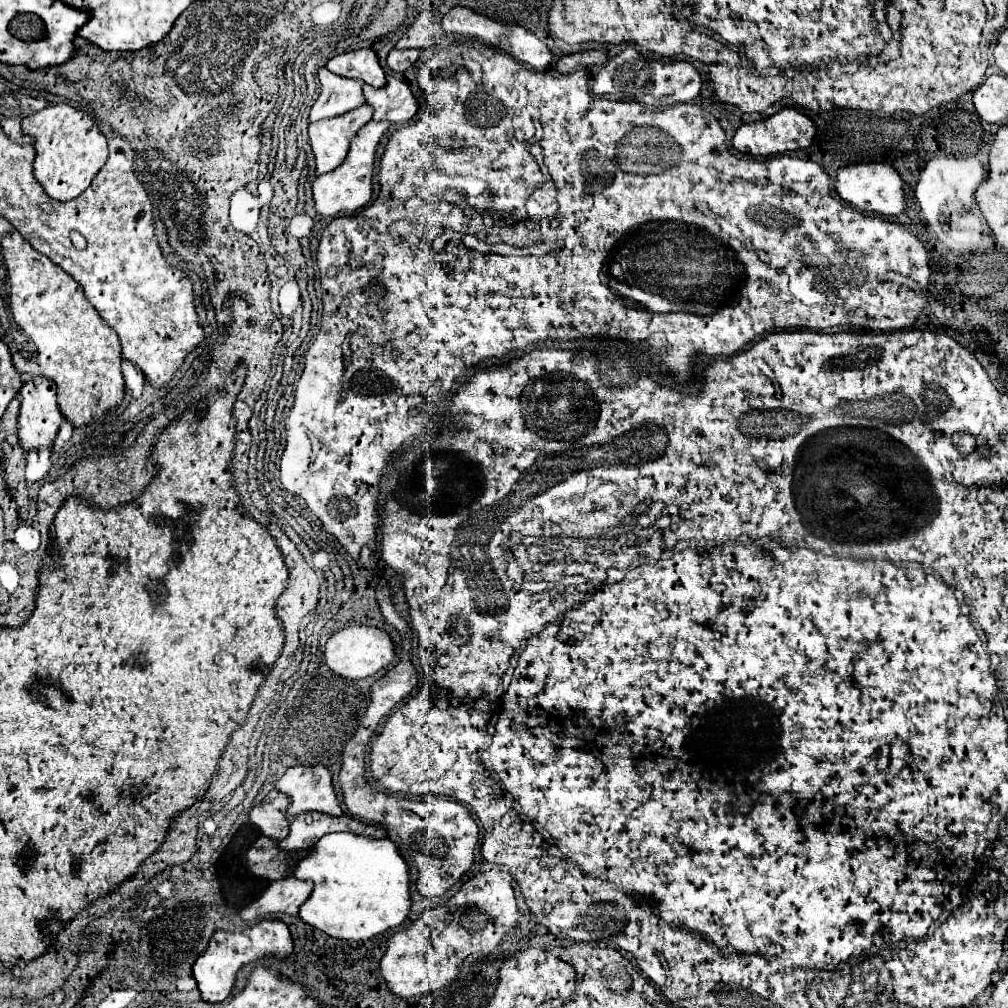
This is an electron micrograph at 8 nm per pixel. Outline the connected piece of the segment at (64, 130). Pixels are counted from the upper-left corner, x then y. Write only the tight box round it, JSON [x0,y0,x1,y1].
[21,103,107,201]

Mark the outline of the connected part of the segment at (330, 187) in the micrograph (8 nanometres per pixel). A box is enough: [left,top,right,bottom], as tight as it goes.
[313,121,389,217]

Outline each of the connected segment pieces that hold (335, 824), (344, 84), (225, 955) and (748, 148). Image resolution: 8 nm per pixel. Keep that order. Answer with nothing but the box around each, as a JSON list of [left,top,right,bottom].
[[279,811,387,851],[309,67,365,123],[193,919,293,1003],[733,105,817,155]]

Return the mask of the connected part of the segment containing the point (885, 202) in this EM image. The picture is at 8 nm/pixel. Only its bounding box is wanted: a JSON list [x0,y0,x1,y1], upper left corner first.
[835,163,905,217]

